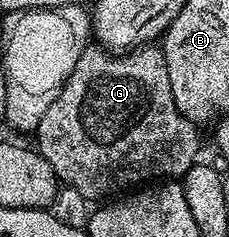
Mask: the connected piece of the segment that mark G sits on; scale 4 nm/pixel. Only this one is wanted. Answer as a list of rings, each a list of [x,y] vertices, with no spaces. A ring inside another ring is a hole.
[[[92,43],[89,44],[88,48],[82,51],[78,63],[74,63],[74,71],[70,71],[70,79],[66,79],[62,91],[58,91],[58,99],[54,99],[54,103],[50,103],[46,115],[42,115],[42,123],[38,123],[34,134],[34,140],[36,140],[34,145],[38,152],[45,157],[46,162],[50,163],[50,167],[53,168],[59,180],[63,182],[67,188],[79,191],[82,196],[89,199],[95,199],[95,197],[108,199],[113,195],[119,194],[121,191],[127,190],[129,187],[136,187],[141,183],[151,182],[153,179],[183,178],[184,173],[190,171],[190,167],[197,164],[199,158],[196,156],[200,153],[200,137],[196,133],[199,133],[197,126],[193,125],[187,117],[182,116],[174,103],[174,91],[170,91],[170,75],[166,71],[166,59],[164,58],[163,48],[149,43],[134,49],[129,49],[127,53],[117,55],[101,47],[99,44]]]

